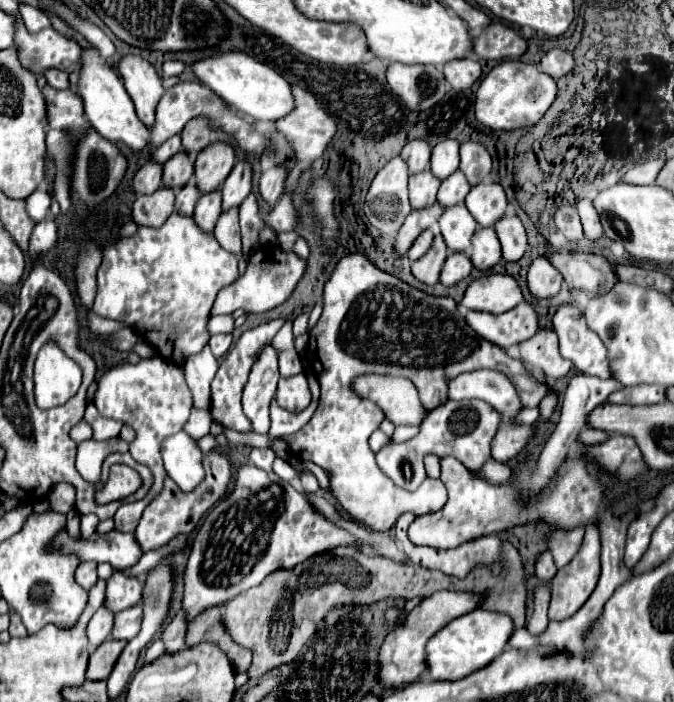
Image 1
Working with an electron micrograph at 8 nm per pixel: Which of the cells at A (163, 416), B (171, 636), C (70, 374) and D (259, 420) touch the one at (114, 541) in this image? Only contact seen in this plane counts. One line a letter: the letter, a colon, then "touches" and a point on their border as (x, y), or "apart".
A: touches (123, 531)
B: apart
C: apart
D: apart

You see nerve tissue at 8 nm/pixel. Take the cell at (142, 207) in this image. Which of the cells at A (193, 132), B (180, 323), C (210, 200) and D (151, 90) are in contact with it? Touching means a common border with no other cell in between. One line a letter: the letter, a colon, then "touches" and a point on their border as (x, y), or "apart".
A: apart
B: touches (159, 225)
C: apart
D: apart

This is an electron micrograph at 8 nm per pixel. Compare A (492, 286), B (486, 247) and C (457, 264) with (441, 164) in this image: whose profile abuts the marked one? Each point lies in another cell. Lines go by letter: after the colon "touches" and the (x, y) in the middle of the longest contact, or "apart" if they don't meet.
A: apart
B: apart
C: apart

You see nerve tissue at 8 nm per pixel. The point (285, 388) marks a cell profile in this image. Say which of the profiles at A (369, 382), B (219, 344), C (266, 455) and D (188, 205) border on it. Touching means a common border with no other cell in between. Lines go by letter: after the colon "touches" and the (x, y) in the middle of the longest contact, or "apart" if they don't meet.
A: apart
B: apart
C: apart
D: apart

